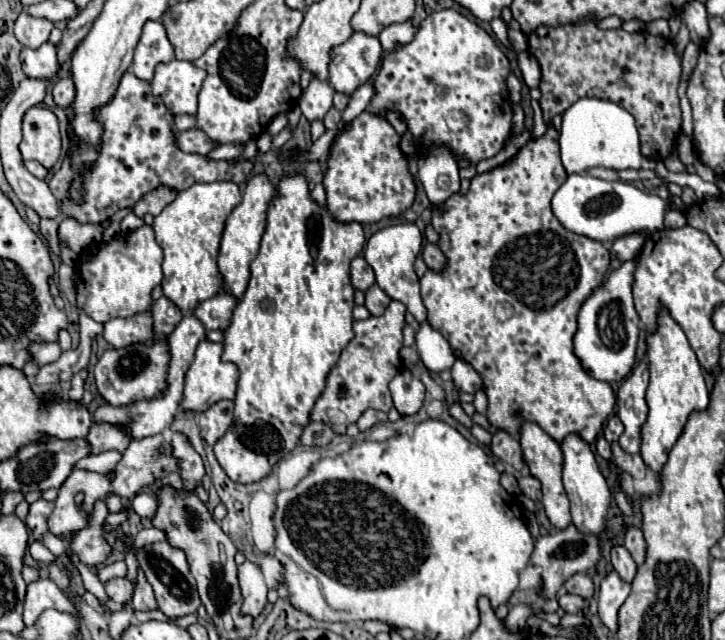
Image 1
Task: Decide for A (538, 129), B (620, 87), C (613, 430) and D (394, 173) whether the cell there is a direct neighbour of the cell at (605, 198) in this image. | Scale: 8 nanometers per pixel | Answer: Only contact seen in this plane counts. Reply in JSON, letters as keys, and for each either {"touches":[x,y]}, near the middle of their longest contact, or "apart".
{"A":"apart","B":"apart","C":"apart","D":"apart"}

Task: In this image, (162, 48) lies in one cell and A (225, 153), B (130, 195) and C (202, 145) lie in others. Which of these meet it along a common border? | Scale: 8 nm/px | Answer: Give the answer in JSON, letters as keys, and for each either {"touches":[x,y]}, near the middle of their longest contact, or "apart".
{"A":"apart","B":{"touches":[138,78]},"C":"apart"}

